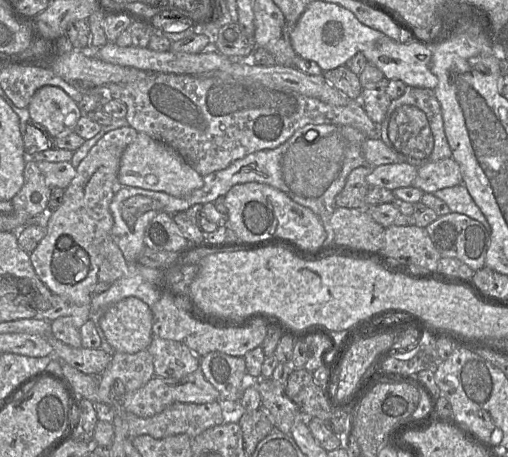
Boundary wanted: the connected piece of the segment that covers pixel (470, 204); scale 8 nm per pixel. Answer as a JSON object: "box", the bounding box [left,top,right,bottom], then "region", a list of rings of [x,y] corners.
{"box":[433,184,492,238],"region":[[[460,184],[450,188],[444,188],[433,193],[443,200],[454,213],[464,214],[479,221],[491,238],[492,228],[480,208],[474,202],[467,187]]]}

